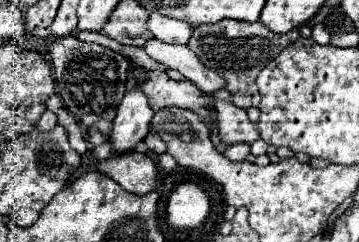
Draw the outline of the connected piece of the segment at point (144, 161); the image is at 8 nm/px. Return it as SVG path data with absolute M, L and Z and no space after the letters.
M126 152L124 156L112 156L100 164L100 170L116 180L126 192L146 194L158 188L158 166L148 154Z

